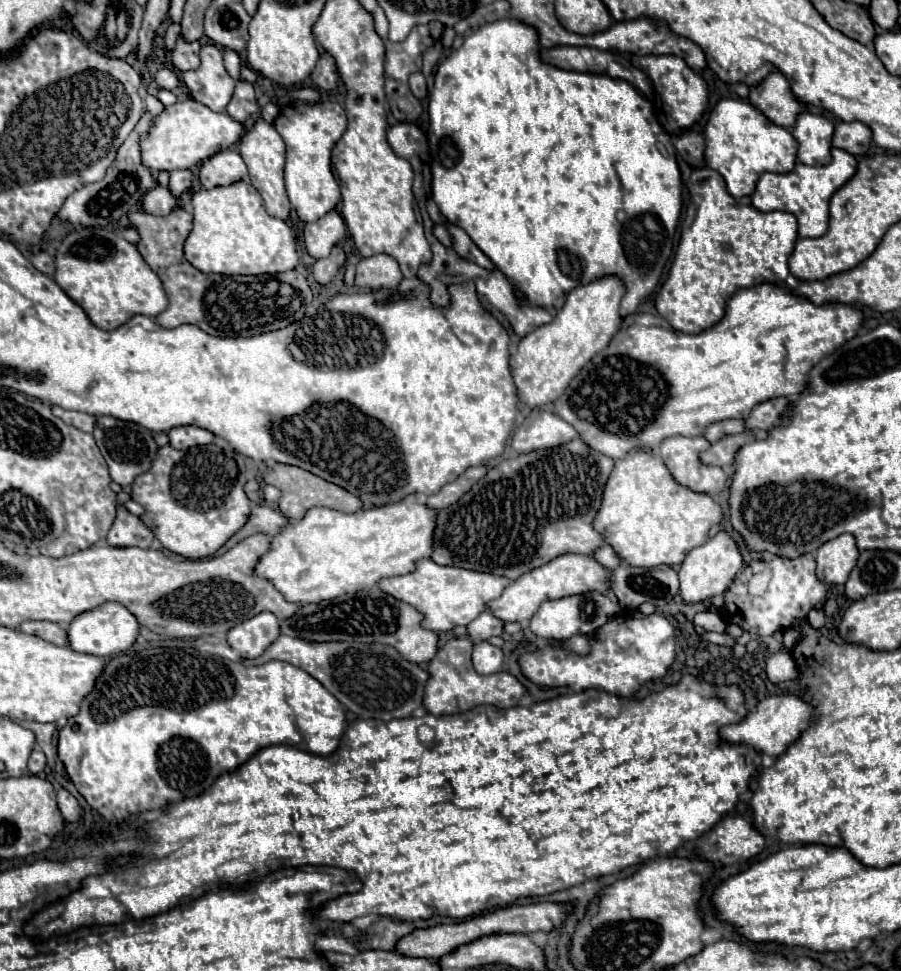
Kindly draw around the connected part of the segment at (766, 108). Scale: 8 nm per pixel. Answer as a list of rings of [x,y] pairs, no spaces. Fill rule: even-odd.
[[[770,73],[758,85],[750,89],[750,103],[758,107],[770,121],[782,127],[792,127],[798,115],[804,111],[804,103],[798,101],[790,89],[790,83],[780,73]]]

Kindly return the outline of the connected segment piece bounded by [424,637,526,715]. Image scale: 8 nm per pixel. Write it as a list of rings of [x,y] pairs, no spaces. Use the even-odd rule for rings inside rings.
[[[458,637],[448,641],[444,647],[438,649],[434,659],[428,663],[430,679],[426,681],[426,699],[424,707],[432,715],[446,715],[446,713],[458,713],[468,711],[476,705],[494,705],[498,709],[510,709],[518,705],[518,701],[526,695],[526,689],[518,683],[516,677],[512,677],[506,671],[494,673],[494,675],[478,675],[470,661],[472,643],[468,637]]]

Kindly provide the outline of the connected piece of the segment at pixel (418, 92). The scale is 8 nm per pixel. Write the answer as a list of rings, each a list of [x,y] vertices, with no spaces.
[[[420,71],[414,73],[414,75],[410,75],[408,83],[410,83],[412,93],[414,93],[418,99],[424,99],[424,97],[428,95],[428,91],[426,91],[426,79],[424,79],[424,75],[422,75]]]

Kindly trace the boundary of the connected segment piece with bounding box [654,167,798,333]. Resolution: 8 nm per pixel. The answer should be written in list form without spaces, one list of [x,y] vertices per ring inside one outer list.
[[[710,167],[694,169],[686,183],[686,189],[690,193],[690,201],[686,205],[686,217],[680,227],[680,243],[678,243],[668,279],[664,281],[662,289],[658,291],[654,299],[654,307],[676,331],[698,333],[720,321],[720,317],[724,315],[726,301],[736,289],[746,289],[760,283],[780,285],[788,279],[790,275],[788,259],[794,251],[798,225],[792,213],[784,213],[784,211],[762,213],[754,207],[734,203],[732,195],[726,193],[726,183],[722,175],[718,175]]]

